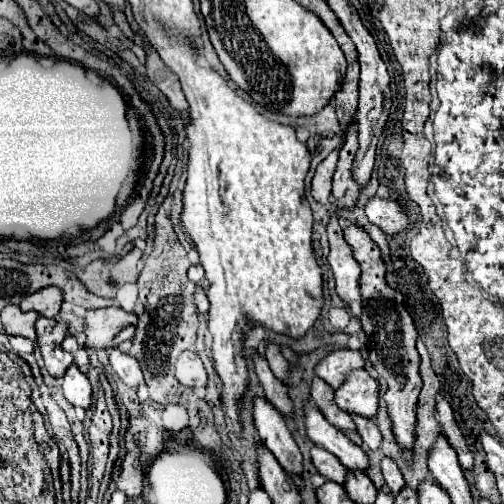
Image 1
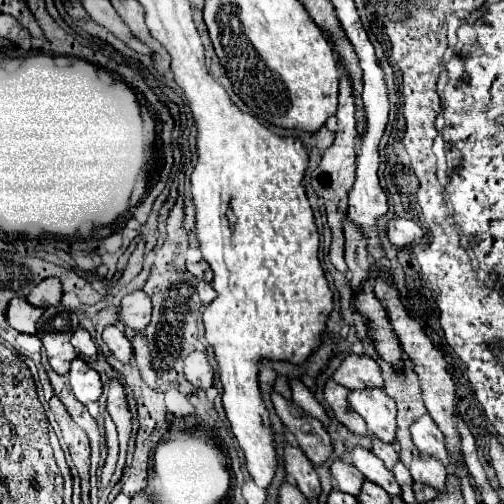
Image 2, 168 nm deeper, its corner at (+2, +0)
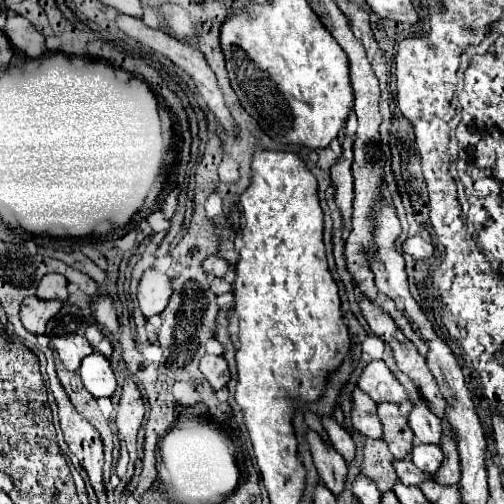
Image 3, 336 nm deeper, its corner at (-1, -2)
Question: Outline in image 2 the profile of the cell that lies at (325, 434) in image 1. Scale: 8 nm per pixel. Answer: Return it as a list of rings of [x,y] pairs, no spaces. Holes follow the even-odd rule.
[[[352,446],[350,450],[346,450],[346,460],[352,466],[356,466],[364,474],[364,478],[368,478],[370,482],[382,486],[390,496],[400,494],[400,486],[394,480],[392,472],[370,450],[364,450],[362,446]]]

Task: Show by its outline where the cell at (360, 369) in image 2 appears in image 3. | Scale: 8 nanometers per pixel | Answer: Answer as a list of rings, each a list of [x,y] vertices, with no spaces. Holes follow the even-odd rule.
[[[373,360],[365,366],[359,388],[365,390],[377,404],[379,402],[407,402],[407,390],[399,384],[399,380],[391,374],[391,370],[385,366],[383,360]]]

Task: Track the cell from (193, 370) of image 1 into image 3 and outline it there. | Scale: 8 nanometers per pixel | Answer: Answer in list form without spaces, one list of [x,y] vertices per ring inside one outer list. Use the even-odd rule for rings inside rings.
[[[203,356],[201,360],[201,372],[205,374],[205,378],[211,382],[211,386],[215,390],[223,388],[229,380],[231,380],[231,374],[229,374],[229,366],[227,366],[227,360],[223,356]]]

